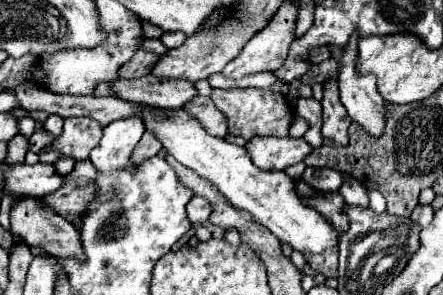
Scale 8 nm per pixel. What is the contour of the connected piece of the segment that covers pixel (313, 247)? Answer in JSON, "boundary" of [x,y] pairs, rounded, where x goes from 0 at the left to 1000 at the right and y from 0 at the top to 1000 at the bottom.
{"boundary":[[[332,369],[336,383],[327,383],[327,431],[359,458],[372,512],[409,559],[476,614],[521,681],[526,702],[567,722],[567,736],[585,763],[603,769],[634,824],[657,831],[661,851],[684,864],[725,864],[765,831],[756,769],[720,715],[684,688],[666,647],[666,614],[648,600],[643,580],[585,580],[553,498],[512,485],[499,464],[476,464],[431,390],[413,383],[409,369],[391,376],[386,397],[377,397],[363,369]]]}

